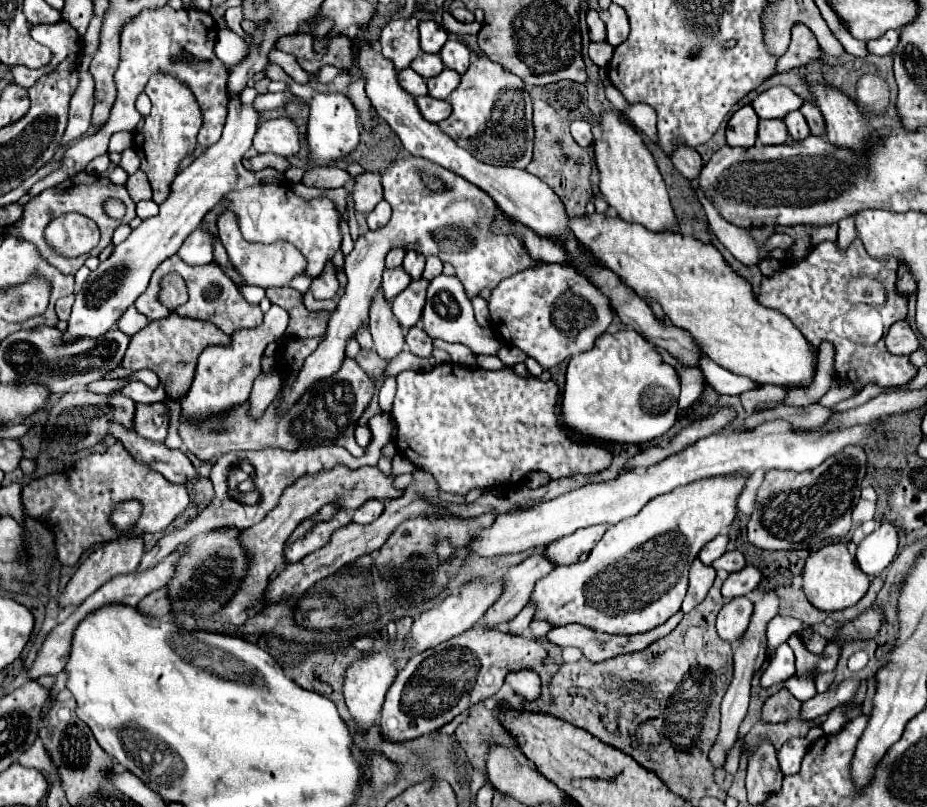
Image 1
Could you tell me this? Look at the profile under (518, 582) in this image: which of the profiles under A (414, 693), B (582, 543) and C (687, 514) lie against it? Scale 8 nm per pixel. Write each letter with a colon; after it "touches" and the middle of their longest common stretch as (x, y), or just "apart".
A: touches (486, 627)
B: touches (549, 558)
C: touches (538, 580)

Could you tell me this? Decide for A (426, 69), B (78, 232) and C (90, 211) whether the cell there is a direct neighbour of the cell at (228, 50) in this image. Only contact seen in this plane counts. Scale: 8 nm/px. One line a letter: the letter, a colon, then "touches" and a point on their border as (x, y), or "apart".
A: apart
B: apart
C: apart

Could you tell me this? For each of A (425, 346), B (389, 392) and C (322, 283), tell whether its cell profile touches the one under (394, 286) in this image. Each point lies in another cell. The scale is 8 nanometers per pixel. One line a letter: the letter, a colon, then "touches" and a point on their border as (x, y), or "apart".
A: apart
B: apart
C: apart

